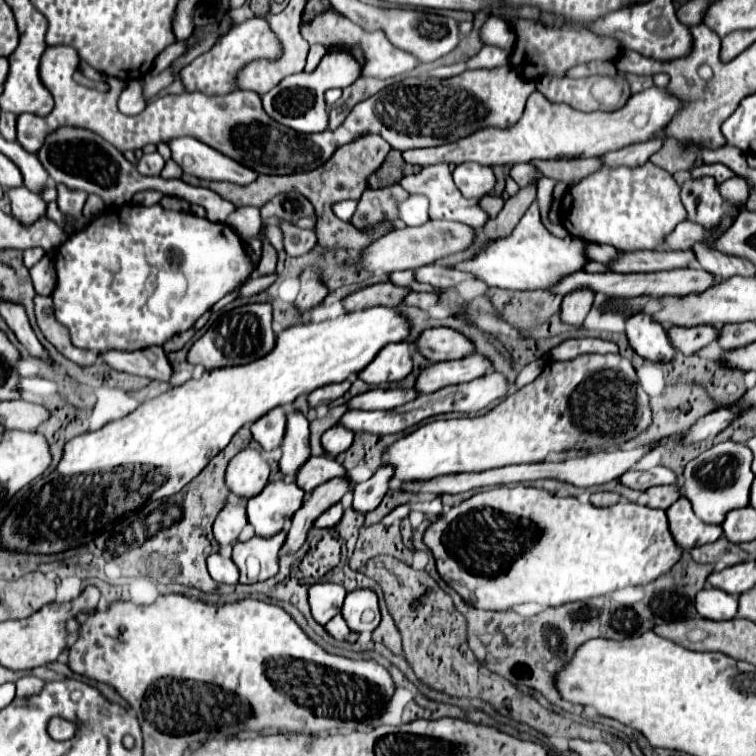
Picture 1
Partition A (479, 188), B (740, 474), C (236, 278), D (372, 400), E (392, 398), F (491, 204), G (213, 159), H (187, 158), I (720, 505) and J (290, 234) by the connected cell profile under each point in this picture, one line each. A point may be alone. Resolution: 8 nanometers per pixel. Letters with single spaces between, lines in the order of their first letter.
A
B I
C
D E
F
G H
J

